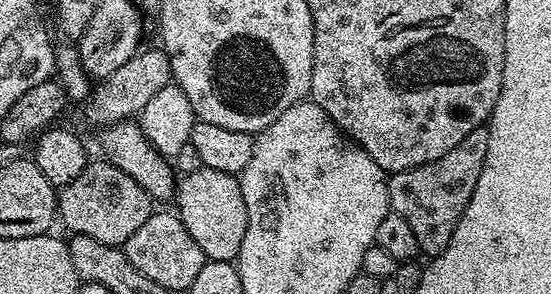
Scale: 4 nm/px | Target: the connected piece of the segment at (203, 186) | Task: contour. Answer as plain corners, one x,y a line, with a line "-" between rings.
197,169
197,173
178,180
176,201
179,220
189,229
189,237
201,245
201,253
208,260
216,263
238,260
241,241
245,241
247,214
245,197
241,197
241,185
236,176
223,173
221,169

